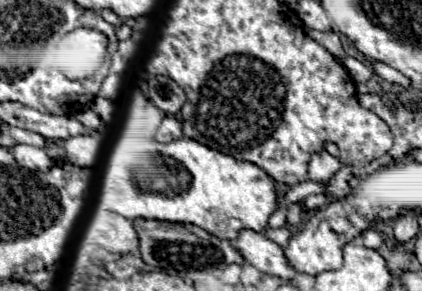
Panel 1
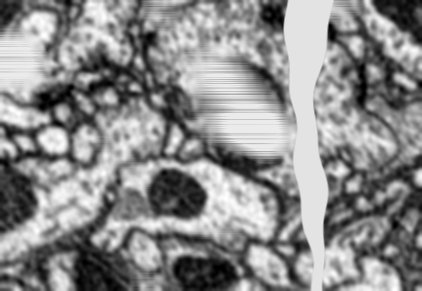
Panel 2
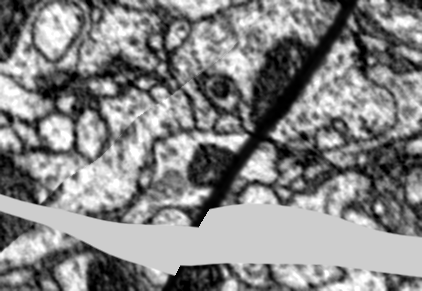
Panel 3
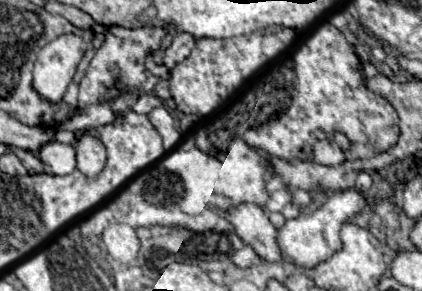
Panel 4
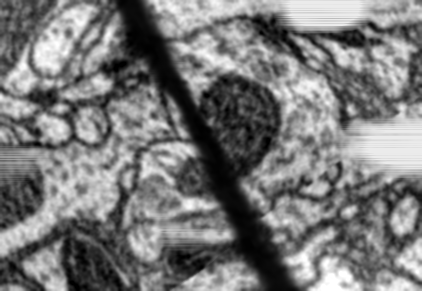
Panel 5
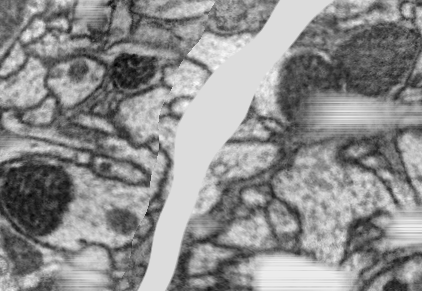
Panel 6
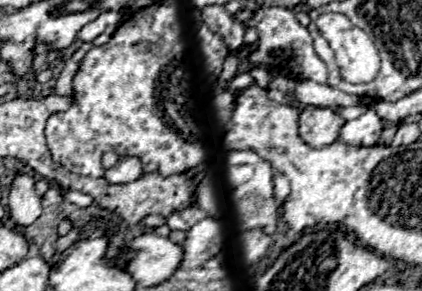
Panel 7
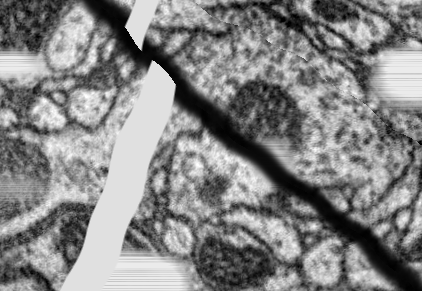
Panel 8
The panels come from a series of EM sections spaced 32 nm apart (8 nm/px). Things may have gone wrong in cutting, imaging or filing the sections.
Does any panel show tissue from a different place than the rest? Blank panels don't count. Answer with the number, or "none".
6

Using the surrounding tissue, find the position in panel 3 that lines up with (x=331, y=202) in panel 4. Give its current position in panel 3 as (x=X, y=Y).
(x=334, y=181)

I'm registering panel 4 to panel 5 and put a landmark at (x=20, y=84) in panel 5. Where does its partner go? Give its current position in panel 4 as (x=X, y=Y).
(x=23, y=112)

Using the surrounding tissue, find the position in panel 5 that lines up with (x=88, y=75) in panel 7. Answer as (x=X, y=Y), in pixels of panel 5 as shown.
(x=330, y=96)

